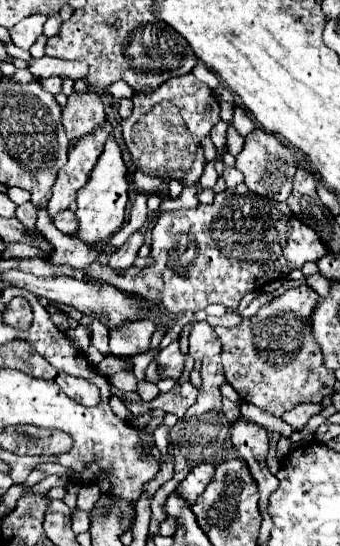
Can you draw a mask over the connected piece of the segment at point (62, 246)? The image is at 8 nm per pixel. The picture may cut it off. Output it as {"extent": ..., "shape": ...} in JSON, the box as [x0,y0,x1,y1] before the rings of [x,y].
{"extent":[37,209,105,279],"shape":[[[46,209],[38,210],[37,229],[43,231],[43,235],[49,239],[49,243],[55,247],[55,253],[51,255],[49,263],[55,265],[67,265],[73,267],[75,271],[75,279],[83,279],[83,269],[87,269],[99,251],[105,249],[105,243],[97,243],[97,245],[85,245],[73,237],[63,235],[53,221],[49,219]]]}

